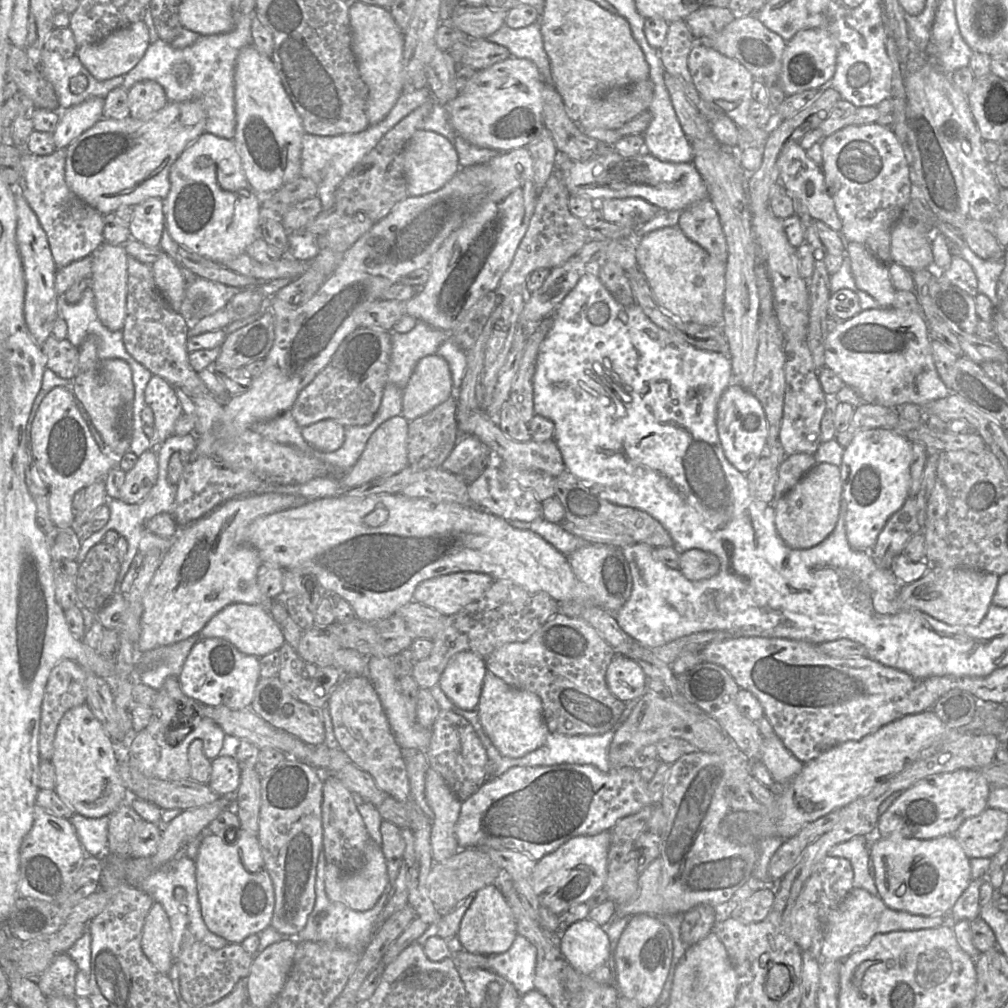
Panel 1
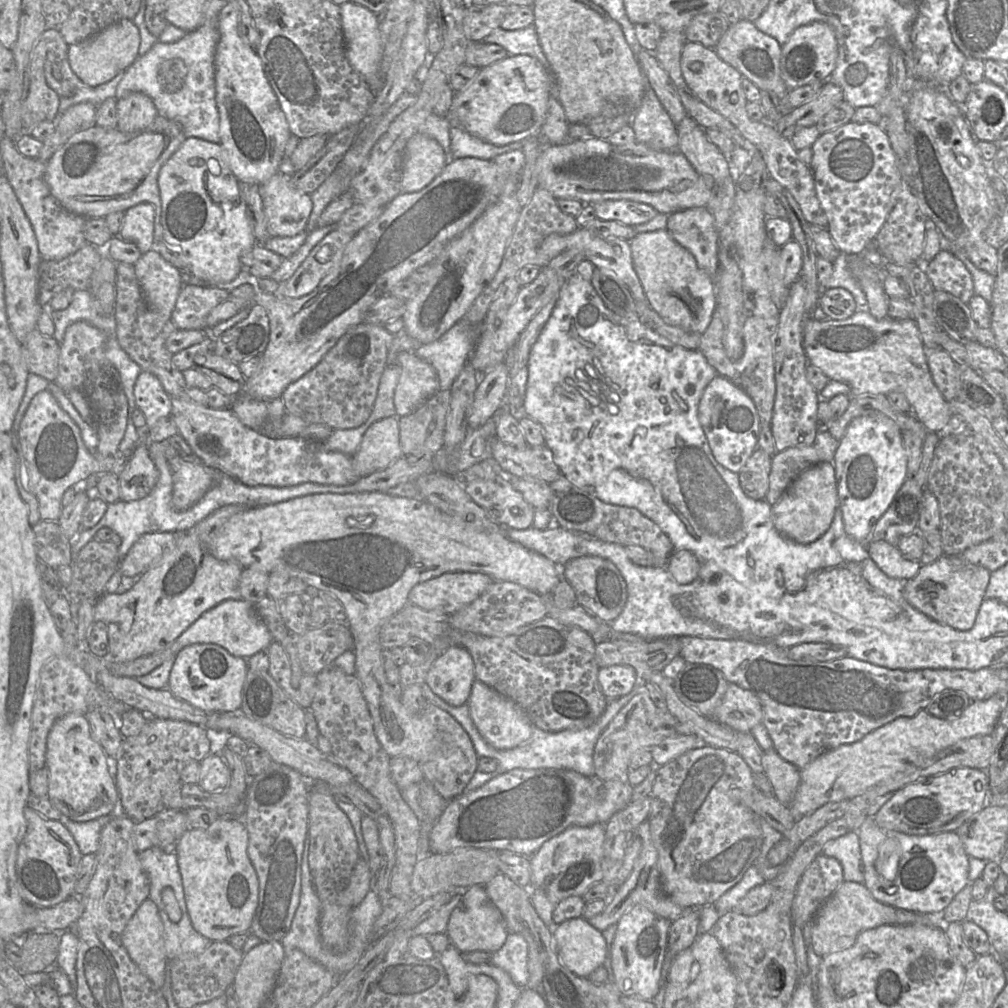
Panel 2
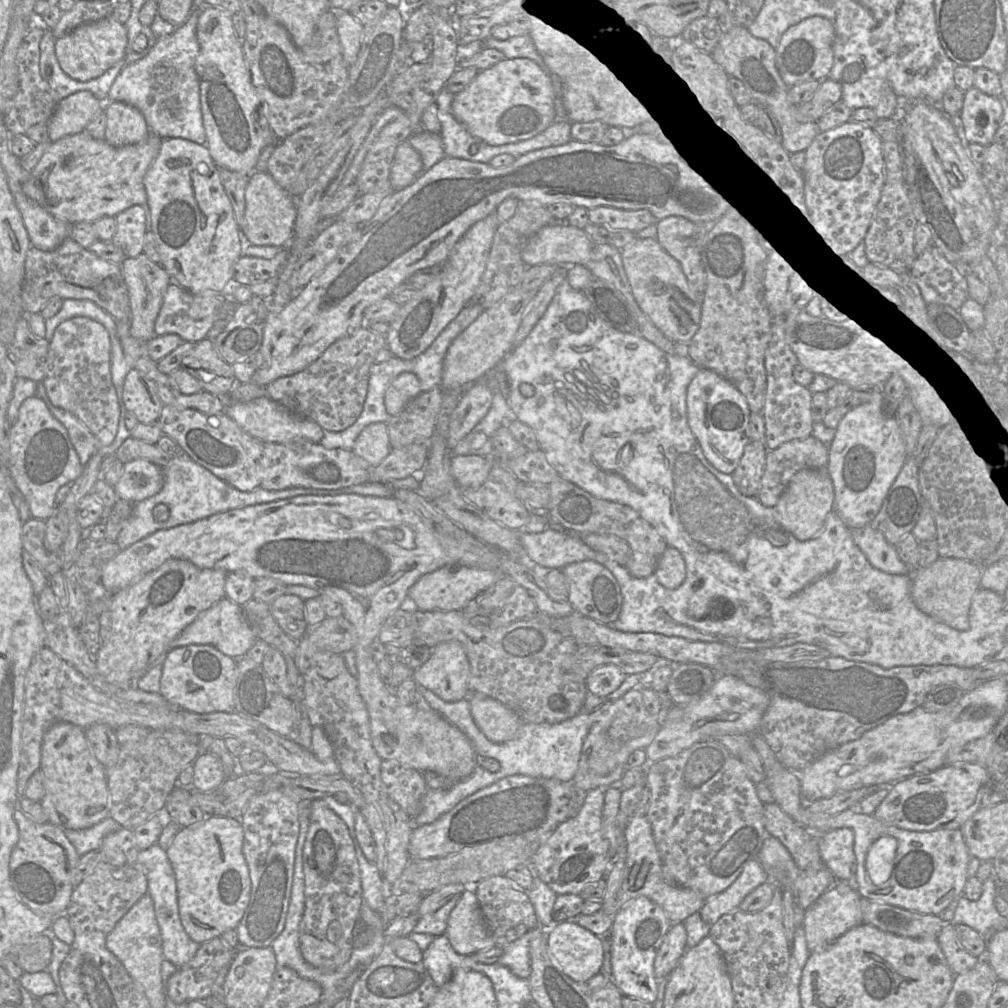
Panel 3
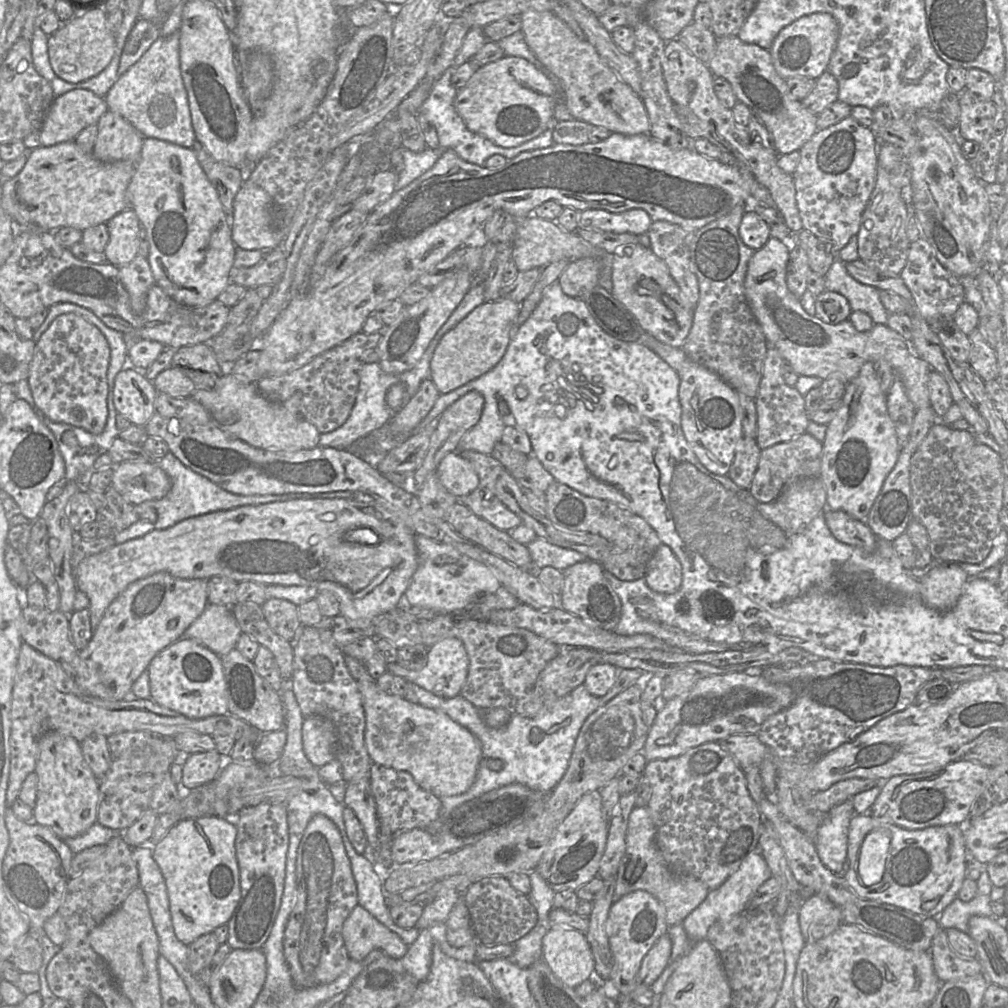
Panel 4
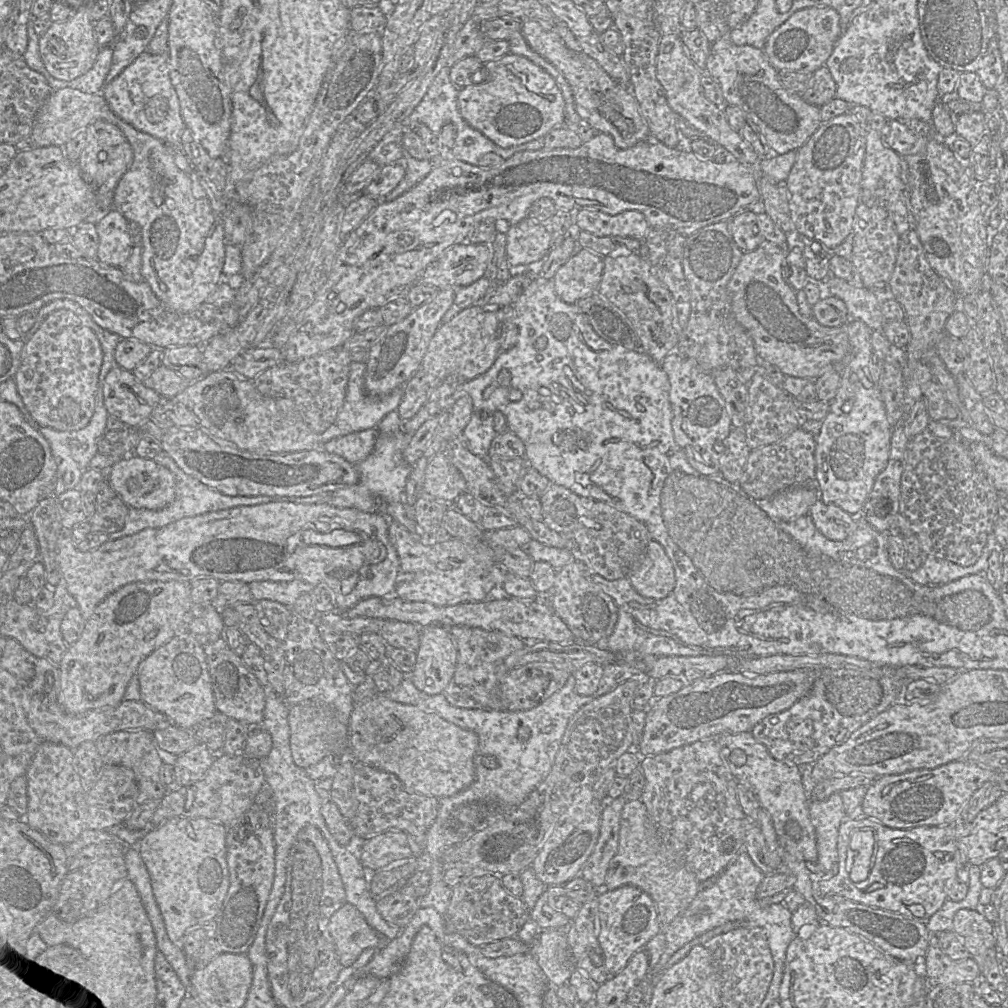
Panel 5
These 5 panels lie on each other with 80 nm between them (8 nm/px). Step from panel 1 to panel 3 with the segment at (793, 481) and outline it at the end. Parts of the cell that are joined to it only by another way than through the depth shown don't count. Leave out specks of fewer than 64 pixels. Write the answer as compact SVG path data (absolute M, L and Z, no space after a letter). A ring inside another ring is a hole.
M812 436L768 450L756 498L766 507L775 507L794 474L804 469L825 468L827 463L828 447Z

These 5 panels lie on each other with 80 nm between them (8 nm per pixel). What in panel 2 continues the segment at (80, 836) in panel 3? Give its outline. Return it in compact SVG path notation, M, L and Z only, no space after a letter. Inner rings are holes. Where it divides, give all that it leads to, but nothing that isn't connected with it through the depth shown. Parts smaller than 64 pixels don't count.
M102 816L85 822L76 822L68 818L62 818L60 821L72 834L82 856L84 856L98 852L102 829L108 823L110 817Z

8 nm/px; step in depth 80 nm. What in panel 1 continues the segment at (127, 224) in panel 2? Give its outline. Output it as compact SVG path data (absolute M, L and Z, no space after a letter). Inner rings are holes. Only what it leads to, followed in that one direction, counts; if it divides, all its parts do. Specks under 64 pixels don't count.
M152 197L134 206L130 237L148 247L159 247L165 230L164 200Z

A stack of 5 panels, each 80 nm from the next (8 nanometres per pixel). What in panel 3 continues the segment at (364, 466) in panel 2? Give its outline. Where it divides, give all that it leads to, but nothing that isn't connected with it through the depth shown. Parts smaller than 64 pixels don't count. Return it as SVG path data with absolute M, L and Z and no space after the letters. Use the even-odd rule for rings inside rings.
M377 422L367 426L358 436L351 451L370 466L379 465L391 452L387 423Z

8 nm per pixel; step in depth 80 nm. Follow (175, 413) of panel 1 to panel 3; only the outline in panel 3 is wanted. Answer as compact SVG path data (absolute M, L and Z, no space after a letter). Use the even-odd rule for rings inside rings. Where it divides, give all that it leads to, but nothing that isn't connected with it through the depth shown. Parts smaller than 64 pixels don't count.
M132 368L125 377L120 407L122 406L142 424L156 422L163 409L156 382L142 371Z

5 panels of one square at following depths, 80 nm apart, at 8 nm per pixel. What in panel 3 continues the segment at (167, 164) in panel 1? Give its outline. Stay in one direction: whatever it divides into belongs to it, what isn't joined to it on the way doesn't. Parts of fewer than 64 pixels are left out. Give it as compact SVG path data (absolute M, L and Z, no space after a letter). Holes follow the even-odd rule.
M84 131L64 137L49 146L38 164L28 173L22 190L53 217L70 225L79 222L94 223L104 217L115 217L136 205L147 207L143 178L159 153L162 140L163 138L150 133L140 143L115 147L104 139L92 138Z

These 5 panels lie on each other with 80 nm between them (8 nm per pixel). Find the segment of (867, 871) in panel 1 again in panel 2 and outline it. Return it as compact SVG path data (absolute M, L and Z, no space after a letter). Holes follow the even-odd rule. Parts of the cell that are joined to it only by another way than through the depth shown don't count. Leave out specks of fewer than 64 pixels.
M849 832L828 841L822 854L833 857L841 863L845 881L864 883L860 841L856 832Z

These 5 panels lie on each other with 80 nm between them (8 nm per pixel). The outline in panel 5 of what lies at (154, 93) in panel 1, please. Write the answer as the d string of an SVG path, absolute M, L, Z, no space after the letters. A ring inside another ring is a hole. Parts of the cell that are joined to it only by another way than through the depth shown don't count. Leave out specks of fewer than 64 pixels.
M98 120L89 125L85 131L86 144L77 163L83 179L91 188L95 198L94 207L85 222L97 224L112 210L114 190L122 176L130 169L134 153L124 134L112 123Z

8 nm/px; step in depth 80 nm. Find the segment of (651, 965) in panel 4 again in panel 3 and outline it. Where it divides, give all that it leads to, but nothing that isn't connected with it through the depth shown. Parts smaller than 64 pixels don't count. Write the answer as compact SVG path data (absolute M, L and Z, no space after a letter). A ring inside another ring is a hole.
M682 922L673 923L657 950L654 974L657 979L668 978L687 949L687 932Z

